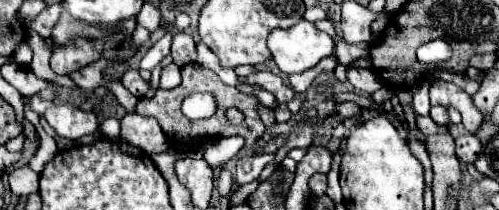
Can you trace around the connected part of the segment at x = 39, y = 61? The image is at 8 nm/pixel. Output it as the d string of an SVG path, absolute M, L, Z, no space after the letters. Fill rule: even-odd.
M31 28L27 31L26 42L33 50L33 59L29 65L30 69L41 79L47 82L54 82L63 87L76 89L75 83L66 75L57 75L50 67L50 57L52 50L45 44L42 38L36 31Z

